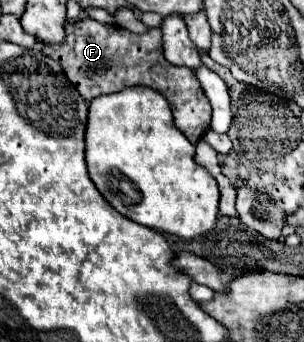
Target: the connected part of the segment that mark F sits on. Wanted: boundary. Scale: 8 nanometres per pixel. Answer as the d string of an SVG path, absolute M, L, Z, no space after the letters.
M85 18L81 22L67 22L65 40L53 46L41 44L41 50L45 56L61 64L65 76L85 100L119 92L127 86L147 86L167 98L175 116L175 126L187 140L191 140L191 144L197 144L197 140L201 140L209 130L211 104L203 94L193 70L173 66L165 60L159 28L149 28L145 34L133 34L121 26L109 26Z

